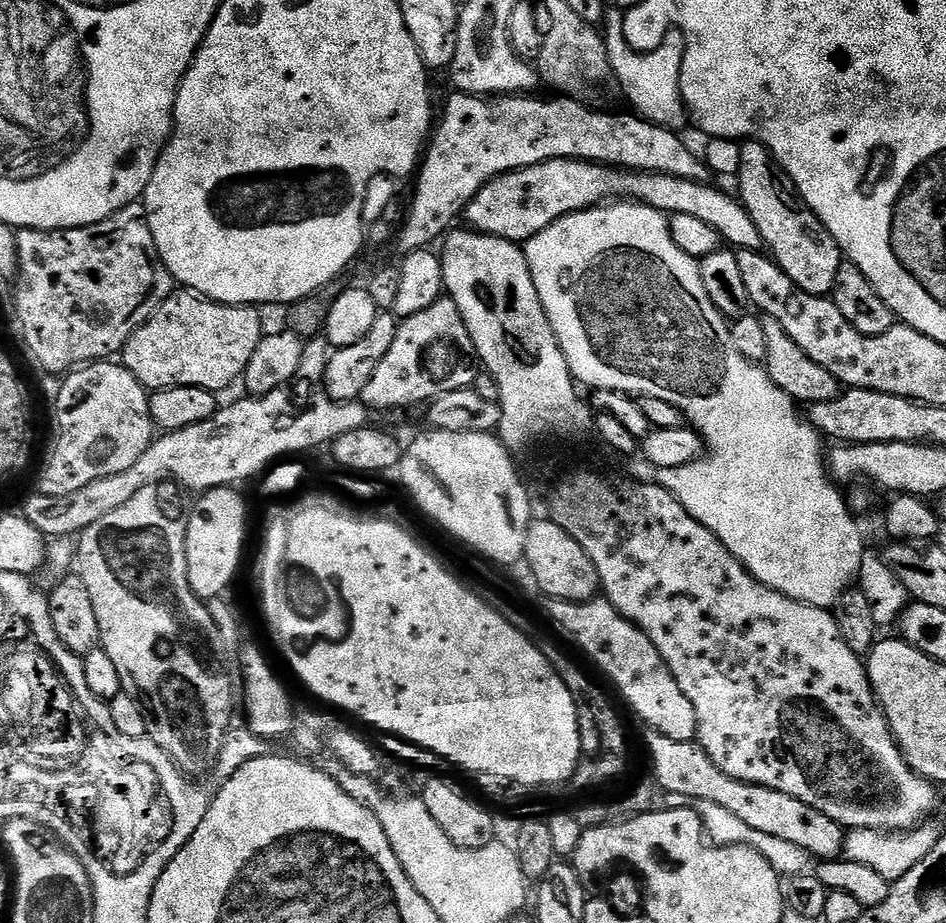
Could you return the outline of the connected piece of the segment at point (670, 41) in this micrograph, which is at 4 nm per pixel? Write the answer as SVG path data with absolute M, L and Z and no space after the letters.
M612 10L607 13L602 25L602 35L604 43L608 46L608 57L612 63L612 73L615 74L618 81L619 91L624 91L625 98L632 103L631 111L652 124L660 124L663 128L680 130L684 120L686 124L686 109L684 99L680 93L680 67L684 64L684 35L678 30L669 30L664 36L664 41L652 52L643 54L635 52L624 37L624 12L620 10Z

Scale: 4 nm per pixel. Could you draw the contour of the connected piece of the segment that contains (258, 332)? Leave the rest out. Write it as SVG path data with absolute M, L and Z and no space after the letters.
M176 290L173 291L172 295L166 298L166 302L162 302L162 306L156 313L152 315L149 320L127 340L127 342L125 342L122 353L122 363L125 368L130 370L130 374L134 374L134 378L138 378L138 382L149 390L194 386L195 388L204 388L208 392L220 394L223 393L223 388L230 387L235 380L237 383L237 381L243 377L246 366L250 362L254 350L258 350L258 342L262 337L264 337L264 334L259 321L259 314L255 307L246 304L219 304L217 300L205 300L204 297L196 295L196 293L191 290Z

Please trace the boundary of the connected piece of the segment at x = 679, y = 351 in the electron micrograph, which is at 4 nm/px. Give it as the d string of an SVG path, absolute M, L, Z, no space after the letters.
M604 202L594 208L585 208L583 212L572 212L554 222L546 230L534 234L523 245L524 257L530 266L530 274L534 278L534 286L538 290L538 298L542 298L542 306L548 315L550 326L560 343L562 354L566 358L568 368L572 371L572 379L577 385L588 387L588 390L601 388L615 392L636 393L640 396L662 398L662 402L670 402L683 412L687 423L699 432L704 439L707 455L699 461L700 476L684 476L688 474L672 474L666 487L675 496L691 516L706 530L710 530L738 558L741 566L758 582L786 594L803 604L818 606L829 610L835 609L838 598L848 588L857 583L862 558L866 551L864 536L856 525L853 509L846 496L834 483L826 467L826 448L820 445L821 433L817 432L803 415L800 416L797 405L770 379L763 367L751 364L732 350L732 337L725 316L710 302L710 294L706 294L706 286L702 286L702 274L698 261L690 254L678 250L674 246L674 238L668 229L669 217L665 213L654 210L645 204L635 202Z

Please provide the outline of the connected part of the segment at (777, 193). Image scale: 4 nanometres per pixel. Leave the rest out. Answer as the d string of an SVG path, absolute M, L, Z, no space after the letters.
M745 140L740 149L742 166L738 177L738 199L750 218L754 218L754 226L758 226L761 245L794 286L806 290L806 294L828 296L842 263L838 242L834 242L830 230L822 226L820 219L800 197L796 183L776 163L768 147L759 140Z

